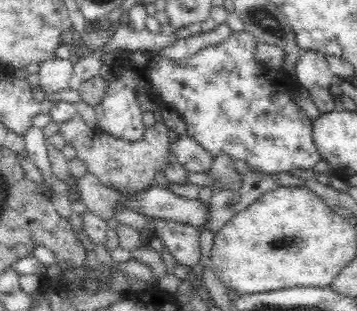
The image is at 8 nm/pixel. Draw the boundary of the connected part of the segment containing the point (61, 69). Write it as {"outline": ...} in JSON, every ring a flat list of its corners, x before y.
{"outline":[[52,58,42,61,39,66,39,84,47,95,69,89,73,59]]}

